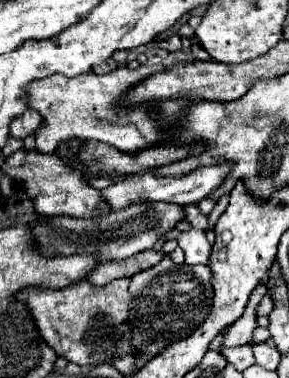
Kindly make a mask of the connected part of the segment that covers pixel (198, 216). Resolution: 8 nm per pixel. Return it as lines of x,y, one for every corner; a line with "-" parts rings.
188,205
186,207
186,219
192,223
194,229
202,229
202,231
208,231
210,229
208,217
196,205

